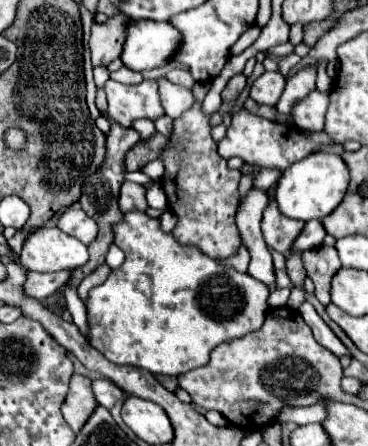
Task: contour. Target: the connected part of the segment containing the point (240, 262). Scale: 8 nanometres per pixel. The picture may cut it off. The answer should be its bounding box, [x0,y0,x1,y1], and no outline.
[220,244,250,272]

